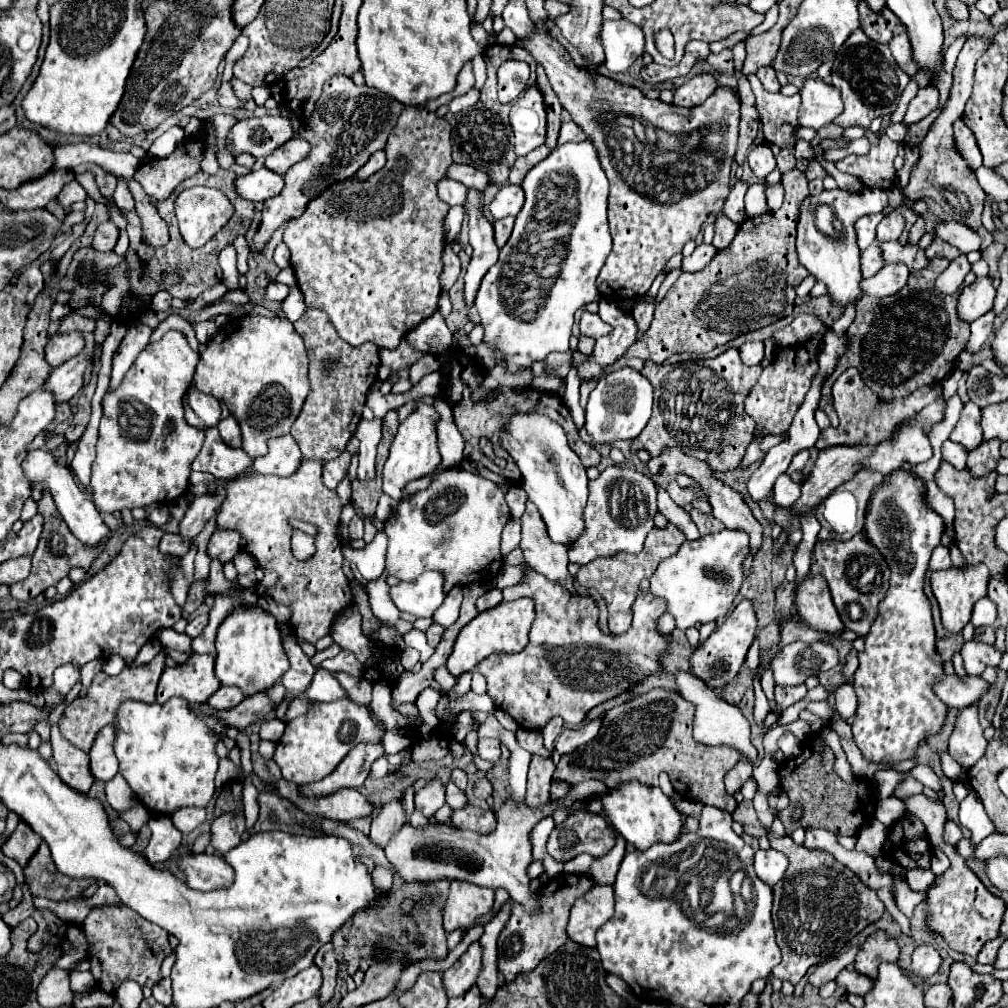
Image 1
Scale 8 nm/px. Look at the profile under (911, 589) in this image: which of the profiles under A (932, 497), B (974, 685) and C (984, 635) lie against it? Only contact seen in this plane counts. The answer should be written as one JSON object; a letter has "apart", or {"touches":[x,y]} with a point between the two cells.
{"A":{"touches":[932,507]},"B":{"touches":[935,694]},"C":"apart"}

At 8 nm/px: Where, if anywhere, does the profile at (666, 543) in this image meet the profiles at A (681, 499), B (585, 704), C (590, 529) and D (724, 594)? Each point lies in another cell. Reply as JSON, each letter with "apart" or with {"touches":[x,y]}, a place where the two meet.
{"A":"apart","B":{"touches":[631,615]},"C":{"touches":[622,551]},"D":{"touches":[666,558]}}

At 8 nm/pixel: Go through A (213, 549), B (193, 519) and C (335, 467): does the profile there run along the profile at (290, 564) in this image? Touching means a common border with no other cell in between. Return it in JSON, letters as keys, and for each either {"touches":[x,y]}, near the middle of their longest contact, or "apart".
{"A":{"touches":[232,530]},"B":{"touches":[222,500]},"C":{"touches":[323,481]}}

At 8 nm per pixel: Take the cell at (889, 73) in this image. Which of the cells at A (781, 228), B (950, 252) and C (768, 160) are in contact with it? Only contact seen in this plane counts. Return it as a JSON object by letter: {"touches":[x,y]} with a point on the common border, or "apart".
{"A":"apart","B":"apart","C":"apart"}

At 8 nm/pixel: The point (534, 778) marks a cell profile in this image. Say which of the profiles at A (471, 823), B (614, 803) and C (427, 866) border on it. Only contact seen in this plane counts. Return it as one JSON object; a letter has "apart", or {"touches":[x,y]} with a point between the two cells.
{"A":"apart","B":"apart","C":{"touches":[536,806]}}

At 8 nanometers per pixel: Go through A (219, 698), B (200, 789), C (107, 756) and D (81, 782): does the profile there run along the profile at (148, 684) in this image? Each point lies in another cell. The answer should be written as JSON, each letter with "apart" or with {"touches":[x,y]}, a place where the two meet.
{"A":"apart","B":{"touches":[130,699]},"C":{"touches":[95,735]},"D":{"touches":[68,740]}}

